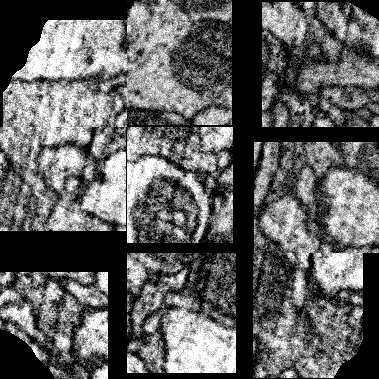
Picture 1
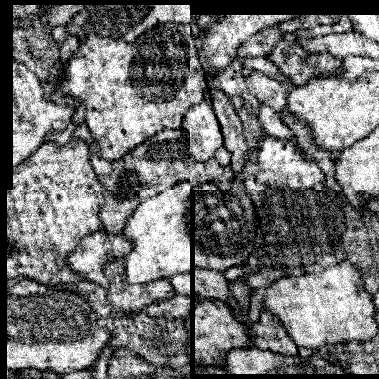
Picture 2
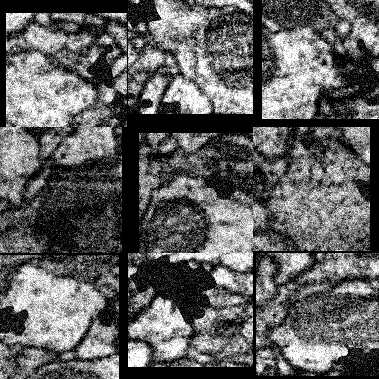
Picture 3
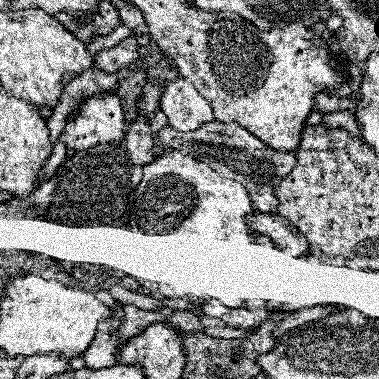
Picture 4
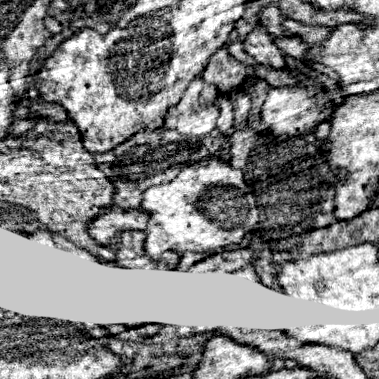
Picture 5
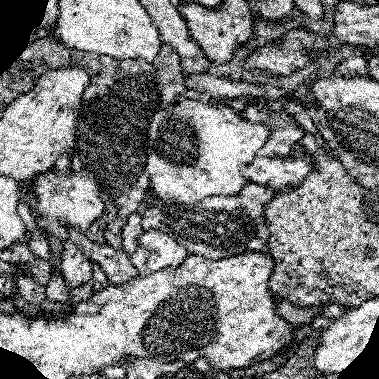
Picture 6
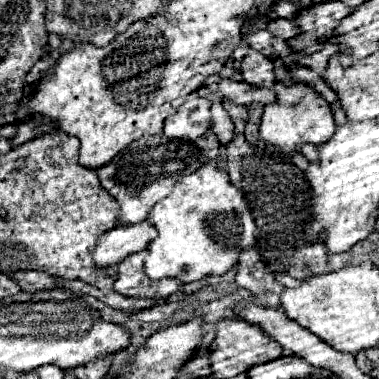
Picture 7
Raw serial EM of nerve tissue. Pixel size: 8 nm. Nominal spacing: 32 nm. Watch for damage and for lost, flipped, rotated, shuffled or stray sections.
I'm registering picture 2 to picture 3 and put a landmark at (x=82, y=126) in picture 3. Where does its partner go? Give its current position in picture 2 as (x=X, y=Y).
(x=304, y=130)

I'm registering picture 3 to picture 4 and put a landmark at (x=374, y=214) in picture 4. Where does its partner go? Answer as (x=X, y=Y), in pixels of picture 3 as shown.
(x=364, y=216)

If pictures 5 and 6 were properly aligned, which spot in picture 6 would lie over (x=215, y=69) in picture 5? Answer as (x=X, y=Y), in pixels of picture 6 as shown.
(x=123, y=273)

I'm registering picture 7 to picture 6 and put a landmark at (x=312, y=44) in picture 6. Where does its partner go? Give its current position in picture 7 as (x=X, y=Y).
(x=144, y=374)

